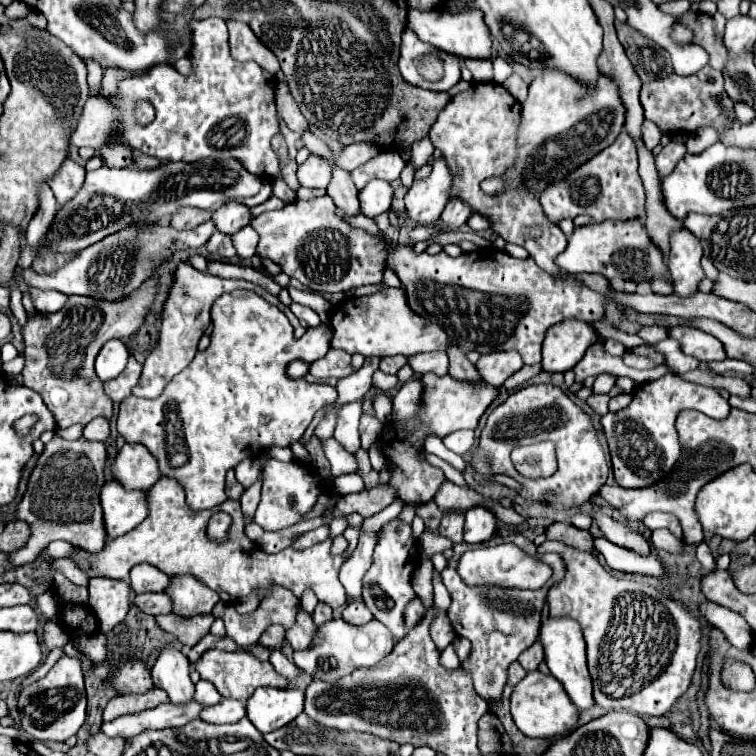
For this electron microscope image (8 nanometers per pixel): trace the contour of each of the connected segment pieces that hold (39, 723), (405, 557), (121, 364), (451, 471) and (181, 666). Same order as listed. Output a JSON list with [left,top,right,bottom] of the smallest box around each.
[[17,654,85,742],[363,518,417,640],[95,338,127,382],[424,453,468,486],[151,646,195,706]]

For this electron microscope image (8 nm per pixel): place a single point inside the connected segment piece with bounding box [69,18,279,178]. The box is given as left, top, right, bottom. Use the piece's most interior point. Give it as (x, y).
(224, 109)

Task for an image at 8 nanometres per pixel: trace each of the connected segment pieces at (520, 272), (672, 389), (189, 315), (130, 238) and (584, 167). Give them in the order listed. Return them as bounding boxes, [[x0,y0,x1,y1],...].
[[335,208,605,364],[603,374,731,488],[133,264,305,398],[17,220,217,300],[539,132,645,224]]

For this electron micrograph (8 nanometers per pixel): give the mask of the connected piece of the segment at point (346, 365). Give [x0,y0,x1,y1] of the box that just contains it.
[309,348,351,378]

